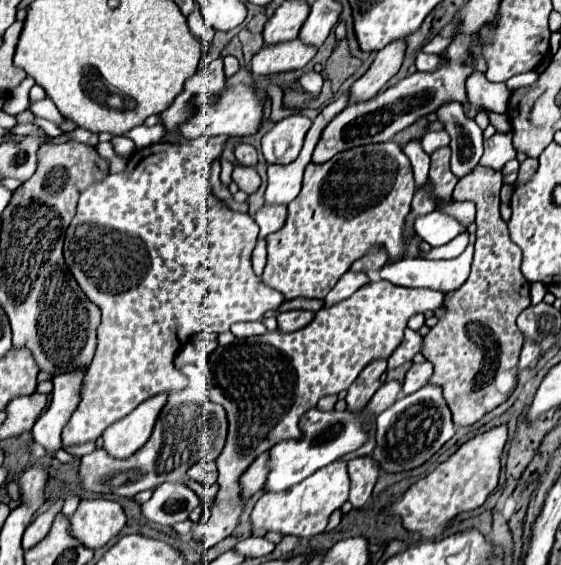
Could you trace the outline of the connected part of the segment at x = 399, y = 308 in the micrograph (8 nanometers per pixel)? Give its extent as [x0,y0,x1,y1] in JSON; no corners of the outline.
[191,281,443,547]

